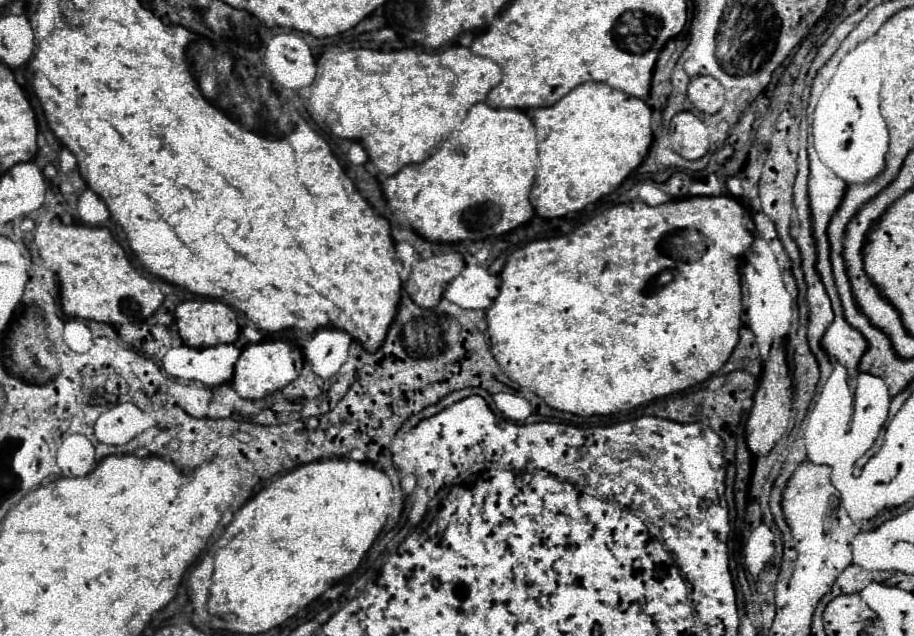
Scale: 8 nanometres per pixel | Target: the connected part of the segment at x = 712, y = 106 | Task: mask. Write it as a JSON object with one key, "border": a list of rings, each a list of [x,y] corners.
{"border":[[[693,77],[689,83],[689,101],[703,113],[717,113],[725,103],[725,89],[715,77]]]}

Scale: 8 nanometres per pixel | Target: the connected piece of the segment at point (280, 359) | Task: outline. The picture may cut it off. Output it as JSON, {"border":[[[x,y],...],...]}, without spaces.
{"border":[[[259,341],[243,347],[241,357],[235,363],[235,391],[243,399],[263,399],[265,393],[273,393],[289,385],[303,369],[305,355],[297,343],[291,341]]]}

